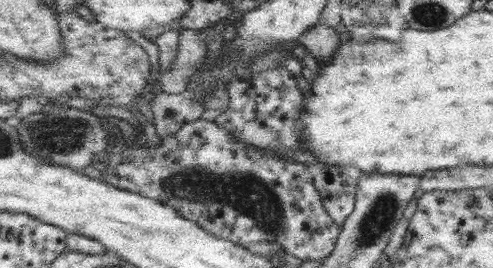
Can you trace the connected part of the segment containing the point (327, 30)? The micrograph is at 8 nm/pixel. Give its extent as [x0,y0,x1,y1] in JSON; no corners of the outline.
[298,22,343,64]

